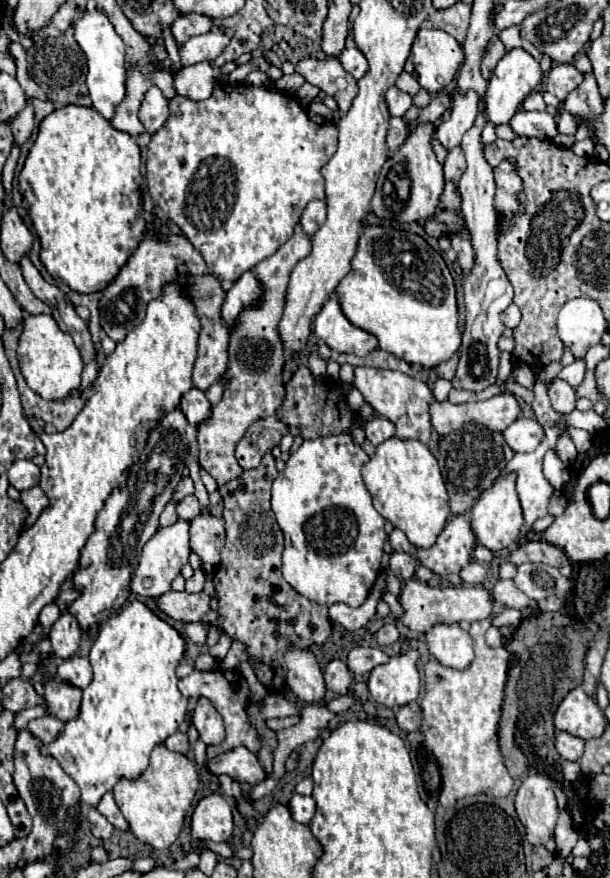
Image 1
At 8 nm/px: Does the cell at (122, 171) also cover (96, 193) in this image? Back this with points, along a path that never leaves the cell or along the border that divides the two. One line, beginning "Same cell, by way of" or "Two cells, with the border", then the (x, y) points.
Same cell, by way of (109, 186)

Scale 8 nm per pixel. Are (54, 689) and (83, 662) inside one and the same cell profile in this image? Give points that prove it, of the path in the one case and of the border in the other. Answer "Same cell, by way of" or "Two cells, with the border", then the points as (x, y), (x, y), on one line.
Two cells, with the border (52, 673), (56, 674), (61, 681), (67, 681), (67, 683), (71, 683), (71, 685), (75, 685), (75, 687), (79, 687), (82, 690)

